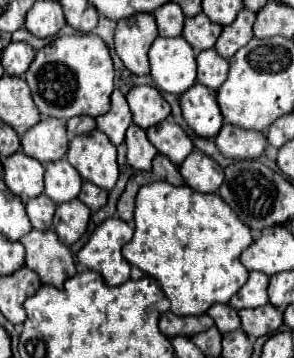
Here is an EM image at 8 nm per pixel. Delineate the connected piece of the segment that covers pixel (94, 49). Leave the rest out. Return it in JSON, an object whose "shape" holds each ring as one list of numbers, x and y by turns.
{"shape":[[77,33,57,37,47,47,35,53,31,67,25,73,31,97,41,115,67,121,75,115,99,117,109,111,109,95,113,91,115,69,105,41,93,33]]}

